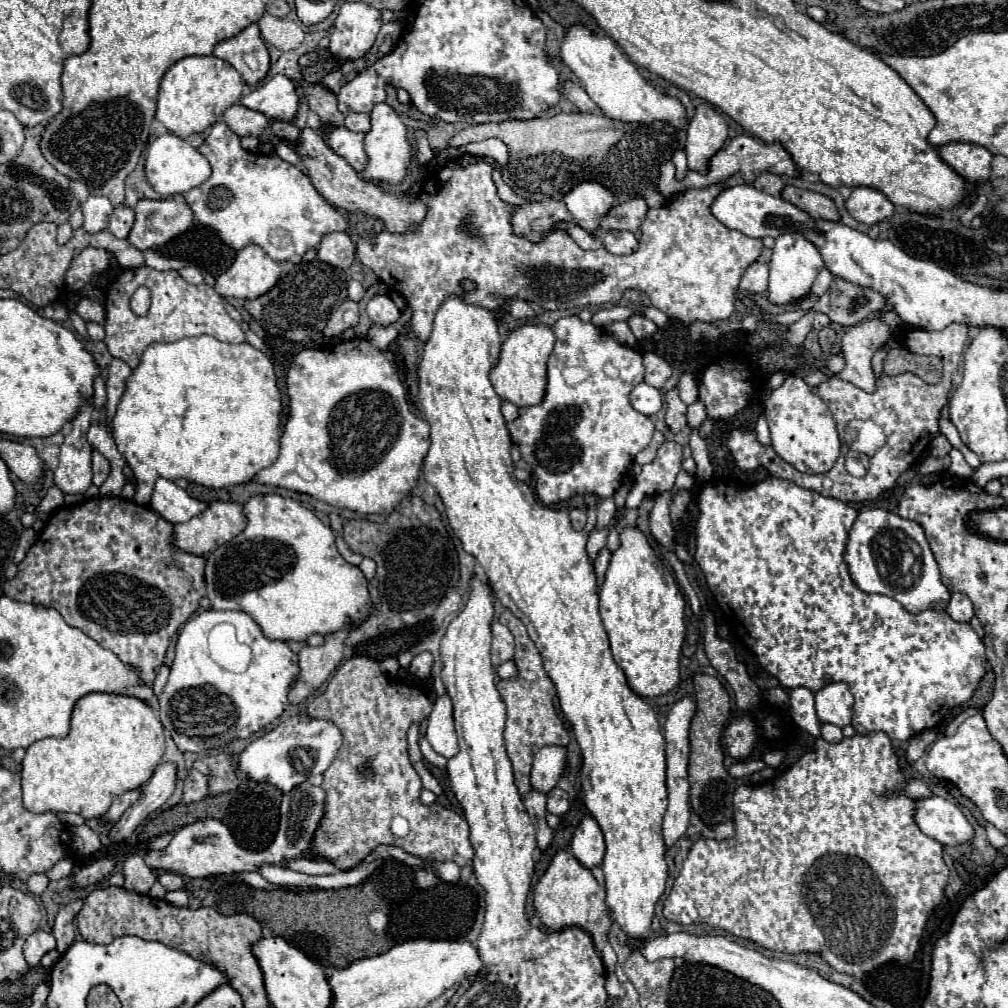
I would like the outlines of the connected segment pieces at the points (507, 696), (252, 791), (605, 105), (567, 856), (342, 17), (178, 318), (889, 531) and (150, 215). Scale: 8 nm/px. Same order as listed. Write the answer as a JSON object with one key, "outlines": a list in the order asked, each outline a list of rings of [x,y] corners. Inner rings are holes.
{"outlines":[[[[504,611],[498,619],[502,625],[506,625],[512,635],[516,637],[516,655],[514,661],[518,665],[520,675],[516,679],[504,681],[504,705],[506,705],[506,727],[504,727],[504,743],[506,743],[506,753],[512,761],[514,767],[514,779],[516,787],[520,793],[530,791],[530,767],[534,753],[540,751],[544,745],[568,745],[568,729],[564,729],[562,719],[558,719],[556,709],[554,709],[554,683],[544,671],[544,661],[542,655],[538,653],[534,641],[528,637],[524,623],[512,613]]],[[[246,781],[236,791],[228,791],[228,793],[214,795],[214,797],[208,795],[206,799],[202,799],[198,803],[178,803],[176,807],[170,807],[166,811],[162,811],[156,819],[148,821],[148,825],[144,827],[140,837],[142,839],[154,839],[158,835],[174,833],[176,829],[180,829],[184,825],[190,825],[198,819],[216,817],[216,819],[220,819],[222,823],[228,825],[228,829],[232,831],[232,835],[234,835],[234,839],[238,841],[240,847],[250,849],[250,851],[262,851],[274,841],[274,835],[278,831],[280,799],[282,799],[282,793],[276,787],[270,787],[270,783]]],[[[572,25],[560,45],[560,57],[580,79],[590,99],[602,109],[606,117],[628,123],[652,123],[656,119],[662,119],[676,129],[684,125],[686,115],[682,103],[648,85],[646,79],[642,79],[638,73],[636,65],[626,59],[622,49],[608,35],[598,35],[584,25]]],[[[566,849],[556,853],[550,867],[546,869],[546,873],[542,875],[542,879],[538,881],[538,885],[534,887],[534,907],[542,919],[542,923],[552,929],[552,931],[560,931],[564,927],[582,927],[588,933],[592,933],[596,951],[602,955],[602,961],[606,965],[606,971],[614,971],[616,965],[616,953],[612,949],[612,945],[608,943],[608,931],[612,925],[612,919],[608,917],[606,911],[606,889],[604,885],[600,885],[592,871],[588,867],[584,867],[572,853],[568,853]]],[[[344,1],[340,13],[334,21],[334,31],[330,35],[330,51],[342,59],[356,61],[376,41],[382,19],[380,11],[366,3],[348,3]]],[[[146,265],[138,269],[122,271],[106,293],[104,309],[106,309],[104,343],[112,353],[112,357],[126,361],[132,369],[138,367],[142,351],[156,341],[178,341],[194,335],[210,335],[224,343],[242,343],[246,339],[238,323],[226,313],[222,297],[212,287],[206,287],[204,283],[202,285],[186,283],[178,271],[156,271]],[[140,285],[154,289],[154,301],[150,305],[150,313],[144,317],[134,315],[128,305],[132,293]]],[[[866,509],[860,511],[852,529],[848,531],[844,561],[848,565],[848,573],[854,581],[854,585],[864,593],[880,593],[886,597],[896,599],[906,611],[920,613],[926,609],[944,611],[950,603],[950,589],[942,583],[938,563],[932,555],[932,549],[928,541],[924,539],[924,529],[910,519],[902,519],[900,515],[886,511],[886,509]]],[[[142,199],[134,211],[136,221],[128,235],[128,243],[140,251],[166,245],[170,239],[184,233],[194,221],[188,203],[176,199]]]]}

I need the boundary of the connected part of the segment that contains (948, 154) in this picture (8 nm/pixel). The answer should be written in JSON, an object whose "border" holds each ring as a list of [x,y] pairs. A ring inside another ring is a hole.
{"border":[[[948,143],[938,147],[940,159],[974,185],[984,185],[990,177],[992,153],[974,143]]]}

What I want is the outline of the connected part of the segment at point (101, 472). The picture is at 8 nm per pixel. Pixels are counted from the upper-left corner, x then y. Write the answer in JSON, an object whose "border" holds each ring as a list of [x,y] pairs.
{"border":[[[94,451],[92,453],[92,465],[94,465],[94,485],[100,487],[110,475],[110,461],[102,453]]]}

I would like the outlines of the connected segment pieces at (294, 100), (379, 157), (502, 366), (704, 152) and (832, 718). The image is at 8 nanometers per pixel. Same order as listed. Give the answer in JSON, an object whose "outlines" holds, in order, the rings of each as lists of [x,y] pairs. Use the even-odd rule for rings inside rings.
{"outlines":[[[[276,75],[268,83],[262,83],[250,95],[246,95],[242,103],[254,111],[264,113],[266,117],[290,119],[298,111],[300,91],[290,77]]],[[[376,103],[372,109],[372,129],[366,133],[364,143],[366,155],[370,159],[368,167],[360,173],[362,179],[372,183],[400,183],[406,177],[406,167],[412,161],[412,145],[406,137],[406,127],[396,111],[388,103]]],[[[522,325],[514,329],[502,345],[500,363],[492,369],[490,381],[496,393],[514,403],[516,407],[530,407],[540,405],[546,393],[546,361],[554,349],[554,333],[550,327],[538,325]]],[[[706,103],[700,105],[688,125],[688,137],[684,147],[688,157],[688,169],[708,173],[710,159],[724,147],[726,139],[728,127],[722,115]]],[[[830,683],[816,693],[816,713],[822,723],[846,727],[852,721],[854,697],[846,683]]]]}

